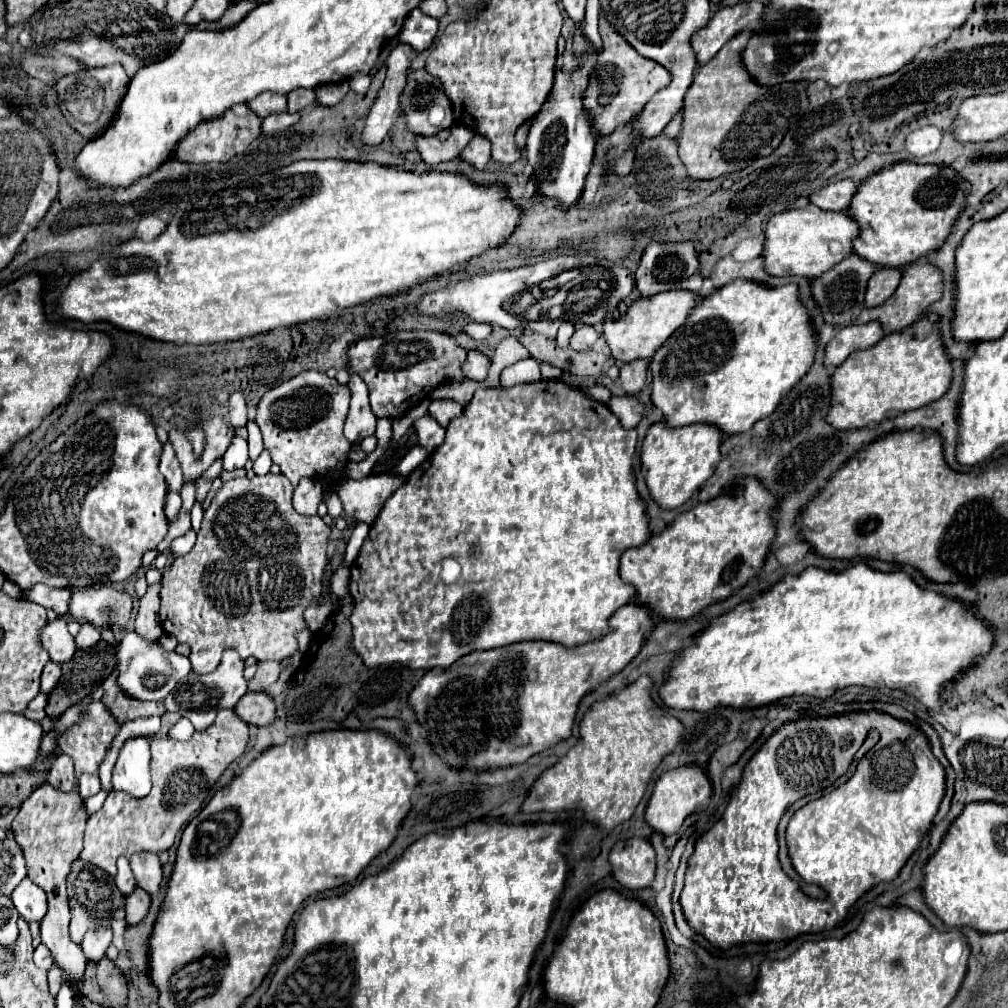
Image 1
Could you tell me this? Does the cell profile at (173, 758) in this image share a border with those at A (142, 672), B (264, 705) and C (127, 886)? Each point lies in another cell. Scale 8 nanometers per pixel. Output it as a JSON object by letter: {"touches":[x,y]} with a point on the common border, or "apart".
{"A":"apart","B":{"touches":[240,717]},"C":{"touches":[116,864]}}

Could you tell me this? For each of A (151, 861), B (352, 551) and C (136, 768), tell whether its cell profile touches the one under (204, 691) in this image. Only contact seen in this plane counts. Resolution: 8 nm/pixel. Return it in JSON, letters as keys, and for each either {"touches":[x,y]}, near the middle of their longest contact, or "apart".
{"A":"apart","B":"apart","C":"apart"}

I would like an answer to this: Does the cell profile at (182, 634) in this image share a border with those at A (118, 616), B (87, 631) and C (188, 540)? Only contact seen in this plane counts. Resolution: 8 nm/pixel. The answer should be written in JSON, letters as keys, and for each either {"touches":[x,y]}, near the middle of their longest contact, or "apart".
{"A":"apart","B":"apart","C":{"touches":[189,550]}}

